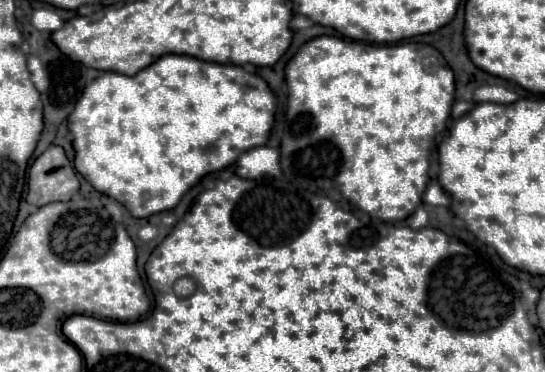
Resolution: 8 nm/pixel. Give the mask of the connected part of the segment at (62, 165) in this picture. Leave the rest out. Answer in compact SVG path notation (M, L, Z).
M60 146L42 152L28 170L28 204L46 206L48 202L66 202L78 192L80 180Z

